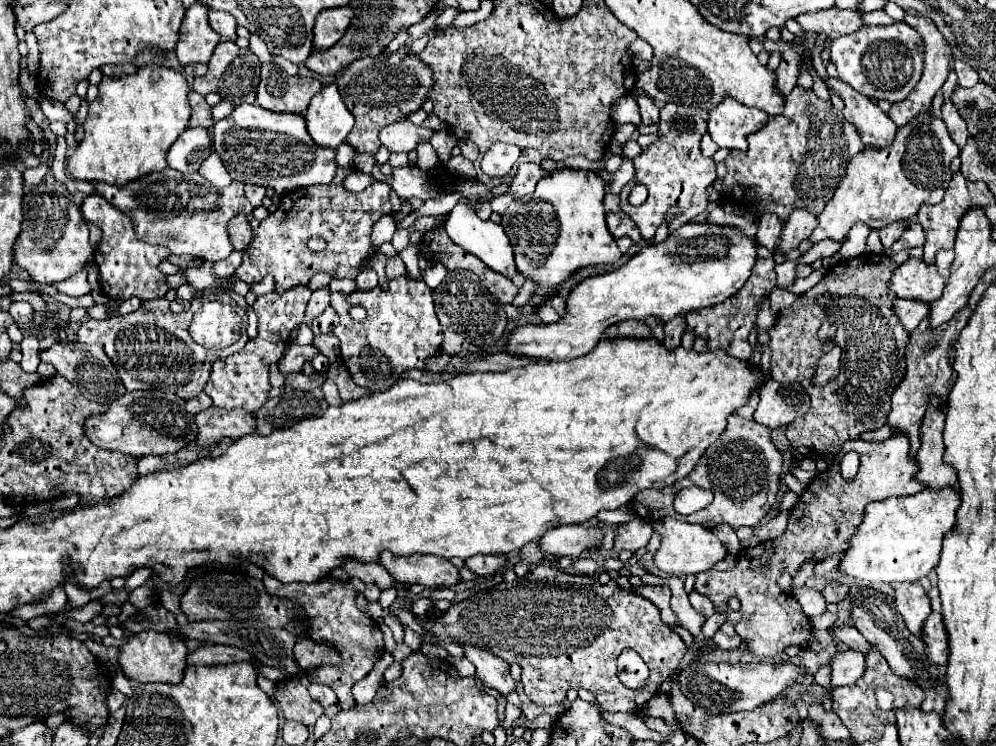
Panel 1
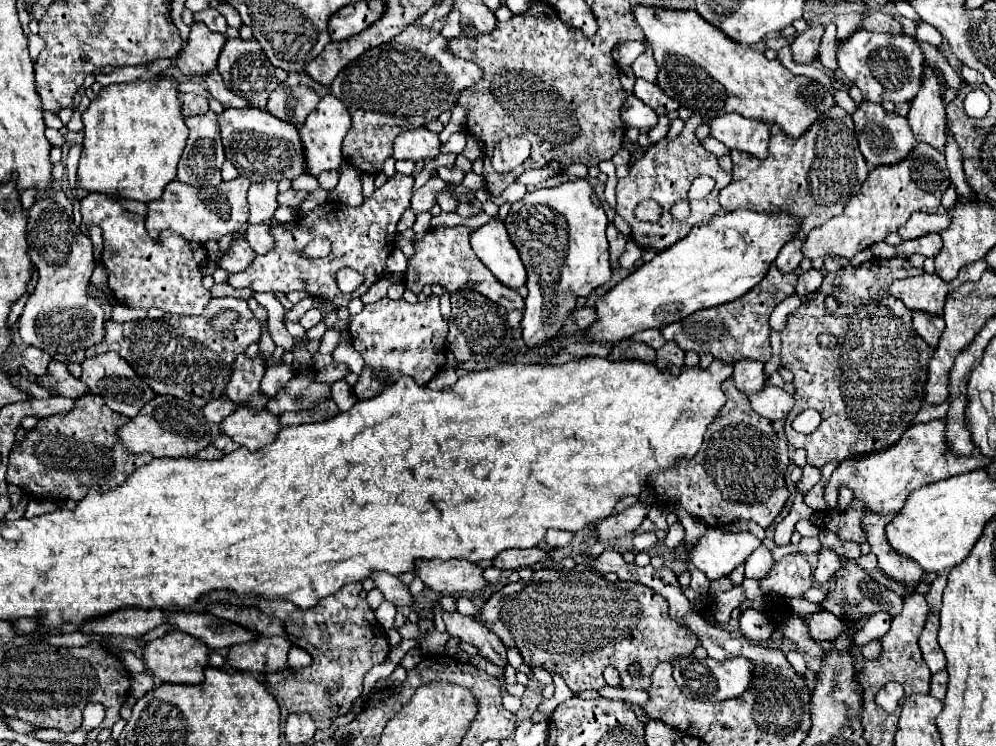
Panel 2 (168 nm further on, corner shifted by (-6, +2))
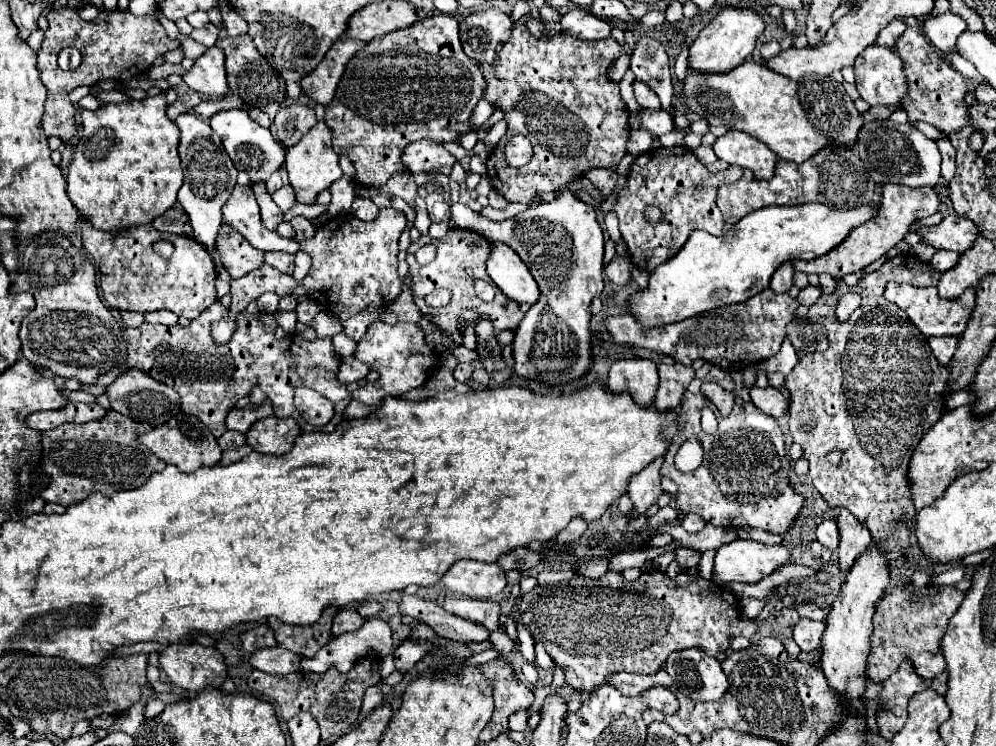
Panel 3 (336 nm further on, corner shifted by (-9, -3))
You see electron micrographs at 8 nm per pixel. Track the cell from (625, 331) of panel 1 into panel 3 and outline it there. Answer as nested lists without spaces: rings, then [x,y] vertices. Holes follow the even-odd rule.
[[[645,358],[617,360],[609,368],[607,388],[613,394],[629,392],[637,404],[651,406],[657,392],[657,364]]]

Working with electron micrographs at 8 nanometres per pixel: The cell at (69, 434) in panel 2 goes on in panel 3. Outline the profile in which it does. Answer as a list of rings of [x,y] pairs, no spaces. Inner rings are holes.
[[[109,410],[103,420],[93,420],[87,424],[63,424],[55,430],[43,432],[41,468],[49,476],[49,484],[45,490],[41,490],[41,498],[45,502],[71,506],[83,502],[95,492],[111,496],[119,490],[143,486],[151,474],[161,472],[167,466],[151,450],[137,442],[137,436],[147,430],[151,430],[149,424],[135,422],[133,418]]]

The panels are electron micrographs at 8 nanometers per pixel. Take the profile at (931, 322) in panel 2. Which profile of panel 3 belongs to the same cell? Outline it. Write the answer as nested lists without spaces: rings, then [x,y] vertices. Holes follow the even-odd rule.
[[[943,336],[943,338],[931,338],[929,340],[929,346],[935,354],[935,358],[939,360],[939,364],[943,366],[949,366],[953,354],[955,354],[955,348],[957,348],[957,338],[955,336]]]

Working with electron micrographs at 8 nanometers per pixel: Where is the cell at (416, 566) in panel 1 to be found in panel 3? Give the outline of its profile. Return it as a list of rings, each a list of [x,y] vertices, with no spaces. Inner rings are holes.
[[[475,560],[455,562],[441,578],[447,590],[465,598],[493,598],[505,590],[507,580],[499,564],[485,564]]]

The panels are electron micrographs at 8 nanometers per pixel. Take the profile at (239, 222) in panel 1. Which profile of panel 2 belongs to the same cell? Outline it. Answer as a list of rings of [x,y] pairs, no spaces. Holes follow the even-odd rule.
[[[260,223],[260,225],[248,225],[246,229],[246,241],[250,243],[250,247],[256,251],[256,253],[266,253],[268,249],[272,249],[272,237],[270,237],[270,231],[268,231],[268,225]]]

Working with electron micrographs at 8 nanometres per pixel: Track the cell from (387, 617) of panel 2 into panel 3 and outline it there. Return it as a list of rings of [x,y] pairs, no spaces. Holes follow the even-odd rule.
[[[369,618],[355,632],[345,632],[345,634],[339,634],[339,636],[331,636],[327,646],[323,646],[313,658],[301,658],[301,666],[303,666],[305,672],[325,672],[331,666],[337,666],[337,670],[341,674],[345,674],[355,666],[355,662],[359,662],[359,658],[365,658],[365,654],[375,654],[375,656],[383,658],[391,652],[393,652],[393,642],[391,642],[389,624],[385,620],[379,620],[379,618]]]

